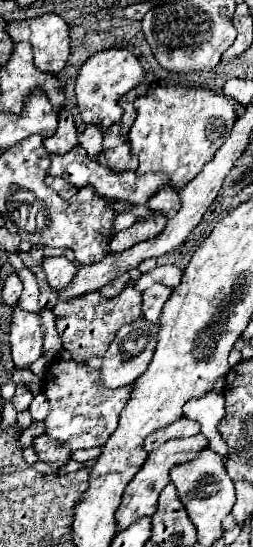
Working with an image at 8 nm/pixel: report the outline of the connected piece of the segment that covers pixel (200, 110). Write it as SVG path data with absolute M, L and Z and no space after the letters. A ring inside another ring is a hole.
M156 88L136 100L136 110L138 116L128 134L130 152L138 158L136 174L168 174L168 188L172 190L184 188L204 168L204 164L214 158L236 120L232 100L222 92L208 88Z

